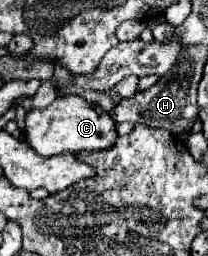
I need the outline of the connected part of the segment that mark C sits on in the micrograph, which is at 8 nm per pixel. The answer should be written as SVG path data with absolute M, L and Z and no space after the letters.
M77 95L57 97L47 109L31 109L25 119L25 141L33 145L39 155L51 157L57 153L79 153L79 151L101 151L113 147L117 141L117 123L99 105L85 101Z

